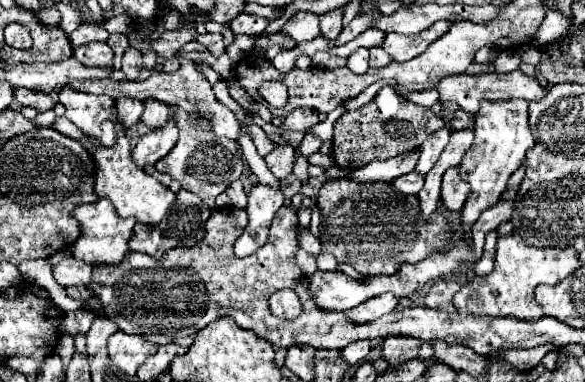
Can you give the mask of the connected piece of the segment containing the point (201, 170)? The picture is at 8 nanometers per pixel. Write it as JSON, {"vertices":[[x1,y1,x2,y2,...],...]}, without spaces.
{"vertices":[[170,106,170,109,173,110,174,120,180,129,180,139,166,157,156,161,156,169,160,173,168,173,182,185,182,189,190,189,202,197,204,203,214,207,214,199,224,193,236,179,240,179,244,171,240,145,236,141,216,137,214,131,200,131,194,119,180,107]]}

